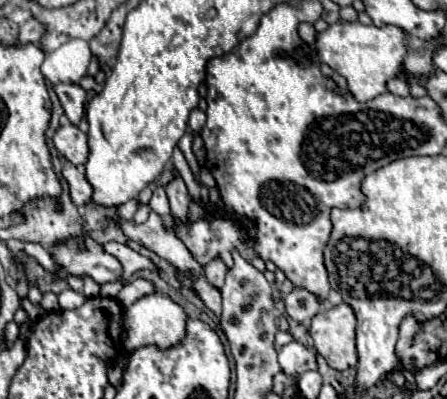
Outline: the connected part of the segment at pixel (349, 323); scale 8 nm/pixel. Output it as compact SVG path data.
M346 302L322 310L312 318L312 342L334 370L346 370L358 362L354 328L356 314Z

